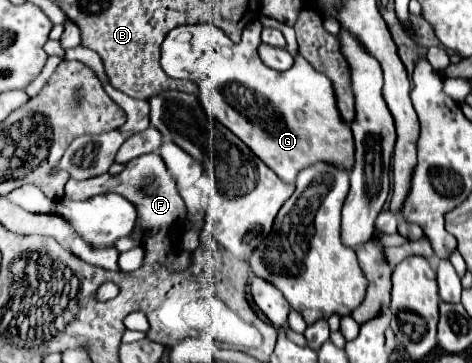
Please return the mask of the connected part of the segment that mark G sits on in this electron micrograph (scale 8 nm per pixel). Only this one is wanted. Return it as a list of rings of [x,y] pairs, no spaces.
[[[256,20],[250,22],[242,33],[238,44],[231,42],[221,28],[215,24],[195,24],[195,26],[177,26],[167,34],[161,46],[161,68],[167,76],[179,80],[191,80],[199,86],[199,102],[205,108],[207,116],[221,122],[229,128],[239,140],[243,140],[255,156],[259,156],[283,182],[295,182],[295,176],[305,166],[311,166],[319,160],[331,162],[345,170],[353,166],[353,134],[349,126],[343,124],[339,110],[335,106],[335,94],[331,80],[325,74],[319,74],[311,64],[297,54],[295,64],[287,72],[275,72],[261,62],[257,47],[261,43],[262,24]]]

